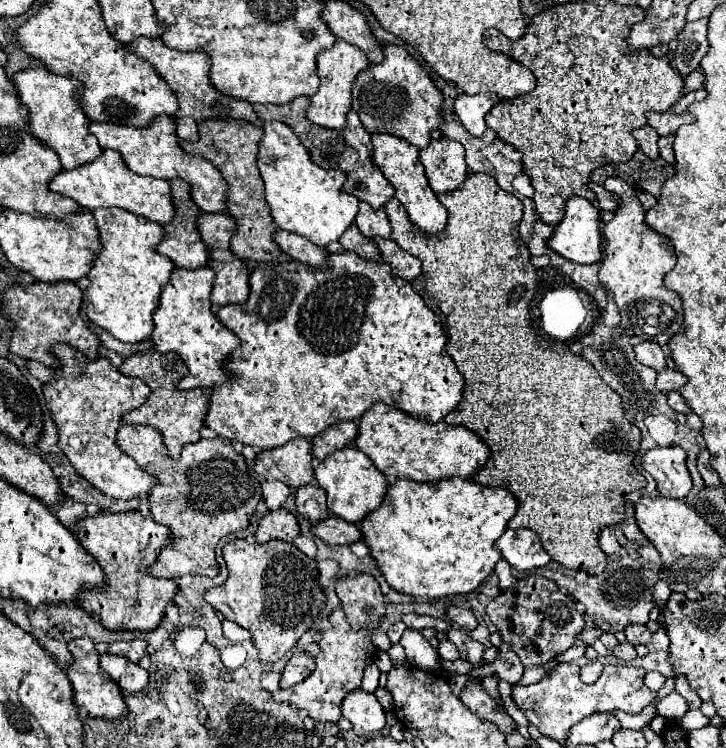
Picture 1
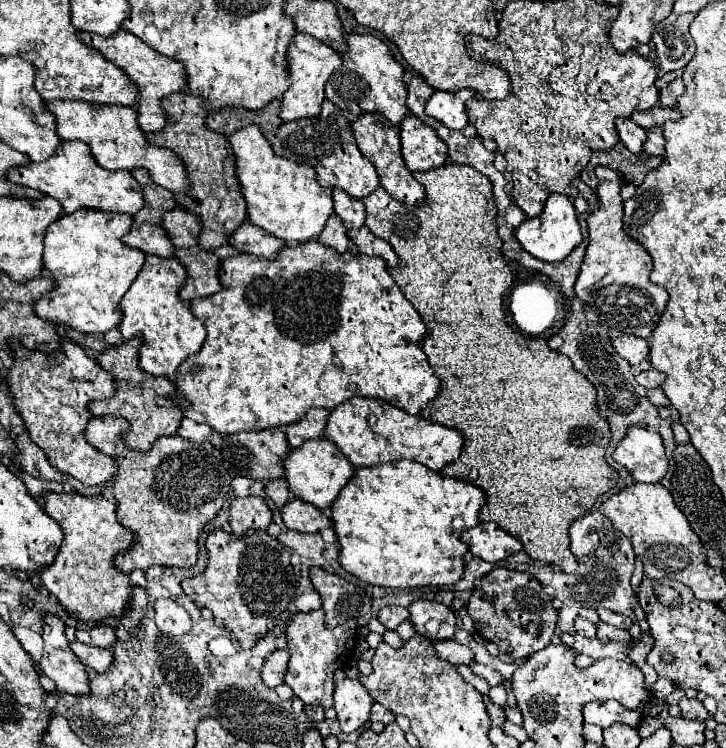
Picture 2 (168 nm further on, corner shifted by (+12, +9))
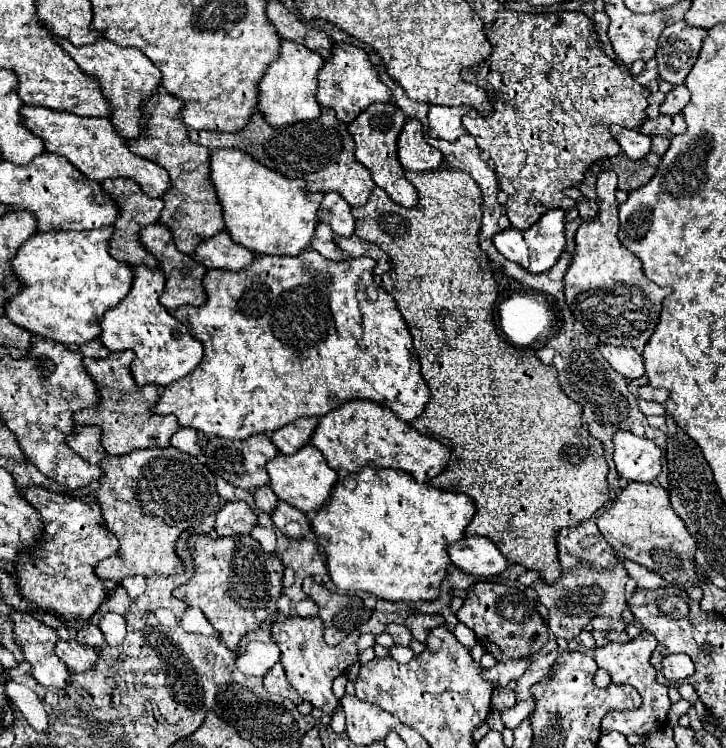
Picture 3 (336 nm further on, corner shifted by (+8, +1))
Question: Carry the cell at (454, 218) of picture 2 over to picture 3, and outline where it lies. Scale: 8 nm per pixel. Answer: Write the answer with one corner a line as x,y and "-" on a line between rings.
448,168
406,174
418,190
416,208
398,206
384,190
374,188
368,202
352,208
352,214
356,218
354,234
374,242
392,258
394,268
374,280
396,300
414,338
422,376
432,394
424,412
410,424
452,448
446,470
430,484
448,492
464,492
474,500
476,514
466,536
488,536
510,562
538,570
546,584
556,584
560,580
556,532
584,522
610,500
604,446
584,428
580,404
564,396
556,368
542,364
536,350
512,346
496,330
492,306
498,300
498,290
490,258
480,250
478,236
482,218
480,186
470,174

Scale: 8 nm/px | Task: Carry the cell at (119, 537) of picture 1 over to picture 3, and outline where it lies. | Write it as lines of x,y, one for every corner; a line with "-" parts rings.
30,486
24,498
40,512
44,536
32,552
20,556
20,594
36,602
42,610
58,616
62,622
88,620
110,592
104,580
96,576
94,568
100,560
118,552
118,538
106,530
98,504
86,504
80,498
48,492
40,486

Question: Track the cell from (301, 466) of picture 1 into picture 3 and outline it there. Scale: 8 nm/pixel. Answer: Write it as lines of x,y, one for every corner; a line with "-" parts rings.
254,434
254,436
250,436
246,440
238,440
238,442
228,440
228,438
212,438
204,446
204,454
206,454
206,464
210,466
210,470
216,476
222,476
226,482
252,492
252,490
268,484
266,464
268,464
268,460
276,458
278,452
276,452
276,446
270,440
270,436

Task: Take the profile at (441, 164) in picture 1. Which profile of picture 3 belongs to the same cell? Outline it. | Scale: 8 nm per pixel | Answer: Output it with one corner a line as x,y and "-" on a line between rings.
408,120
404,124
398,136
398,160
404,170
412,172
432,172
440,168
442,154
424,140
418,120

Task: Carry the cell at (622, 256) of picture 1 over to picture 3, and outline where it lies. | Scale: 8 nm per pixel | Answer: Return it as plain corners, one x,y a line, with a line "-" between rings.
604,170
598,174
598,218
582,224
576,232
576,252
572,266
564,276
564,292
574,318
584,322
600,342
642,350
654,334
654,324
658,324
662,312
662,300
670,292
648,280
640,260
620,246
616,236
620,228
616,184
616,172

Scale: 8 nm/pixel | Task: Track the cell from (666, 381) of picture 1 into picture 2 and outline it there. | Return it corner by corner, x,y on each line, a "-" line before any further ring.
648,370
648,372
640,372
640,374
636,374
636,380
644,386
644,388
660,388
662,384
664,384
664,380
666,380
666,376
664,376
664,372
656,372
656,370

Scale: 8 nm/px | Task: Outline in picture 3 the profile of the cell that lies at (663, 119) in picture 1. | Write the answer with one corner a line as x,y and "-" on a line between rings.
660,114
656,119
646,119
646,122
638,130
642,134
646,134
646,136
665,136
671,138
684,132
684,127
686,127
684,124
684,118
680,115
669,116

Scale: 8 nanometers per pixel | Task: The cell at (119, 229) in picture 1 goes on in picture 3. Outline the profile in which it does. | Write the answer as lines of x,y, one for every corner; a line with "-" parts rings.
112,226
82,232
40,232
28,238
12,260
12,268
24,288
8,302
8,318
28,332
64,346
82,346
96,340
100,336
100,318
130,292
134,274
132,266
124,266
124,262
116,262
108,254
108,234
112,234

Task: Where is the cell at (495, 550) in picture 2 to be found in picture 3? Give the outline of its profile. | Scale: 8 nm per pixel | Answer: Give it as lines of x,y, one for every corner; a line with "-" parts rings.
484,536
462,538
448,546
448,554
454,566
474,576
496,576
512,564
496,544

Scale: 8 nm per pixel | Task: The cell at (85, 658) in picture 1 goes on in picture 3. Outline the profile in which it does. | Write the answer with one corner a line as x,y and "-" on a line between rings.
14,612
12,620
16,642
22,646
26,660
34,666
32,676
46,688
66,688
70,672
54,654
54,646
60,640
56,630
38,622
28,612

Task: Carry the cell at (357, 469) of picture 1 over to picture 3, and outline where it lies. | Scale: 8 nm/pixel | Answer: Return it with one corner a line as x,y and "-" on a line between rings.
312,444
304,446
302,450
290,454
290,456
278,454
274,460
270,460
266,464
266,470
270,474
270,486
276,492
276,496
280,500
296,506
310,518
316,514
316,510
320,506
324,506
322,502
328,502
328,494
332,494
332,486
336,486
336,482
338,482
338,472
326,464
320,450
316,450
316,446
312,446

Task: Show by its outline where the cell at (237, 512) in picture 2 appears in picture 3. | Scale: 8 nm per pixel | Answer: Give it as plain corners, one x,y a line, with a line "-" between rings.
242,500
228,502
216,516
216,534
218,536
238,536
250,534
258,526
256,512

